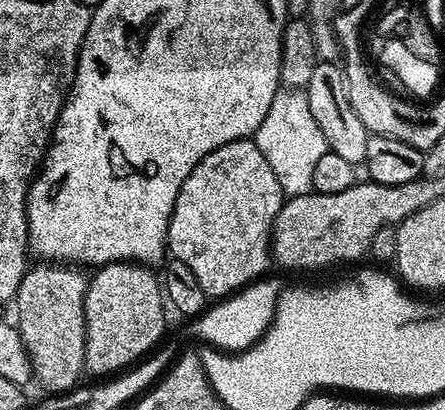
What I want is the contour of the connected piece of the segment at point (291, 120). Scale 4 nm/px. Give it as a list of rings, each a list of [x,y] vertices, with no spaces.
[[[279,89],[268,108],[268,116],[264,116],[264,124],[260,124],[252,140],[256,148],[264,152],[264,160],[268,160],[283,195],[295,198],[313,191],[312,176],[316,163],[328,151],[324,132],[320,132],[320,124],[316,124],[316,116],[312,116],[312,108],[308,108],[305,89]]]

